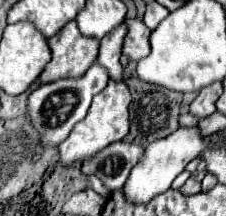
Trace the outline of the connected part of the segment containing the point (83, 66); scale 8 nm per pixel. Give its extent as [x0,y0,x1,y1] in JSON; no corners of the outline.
[39,21,99,83]

